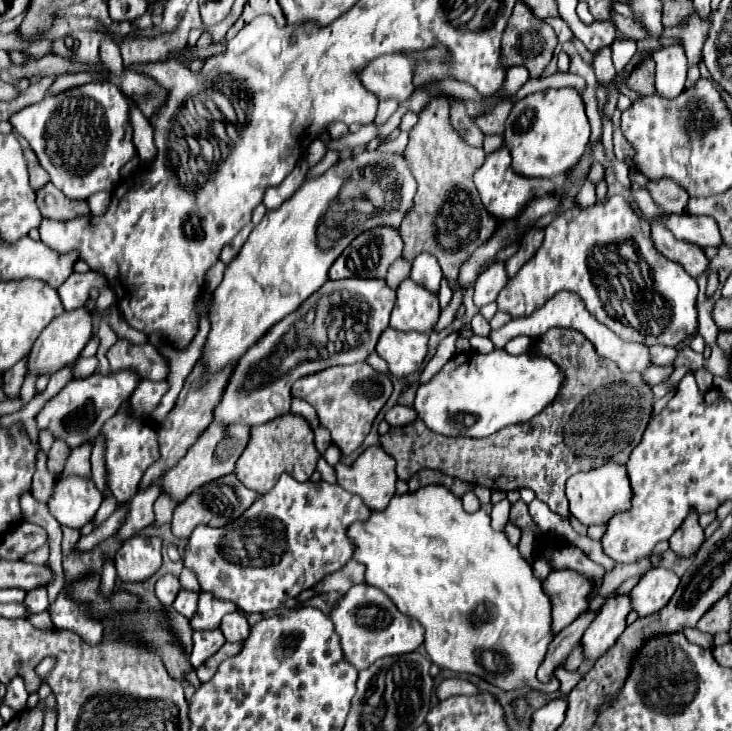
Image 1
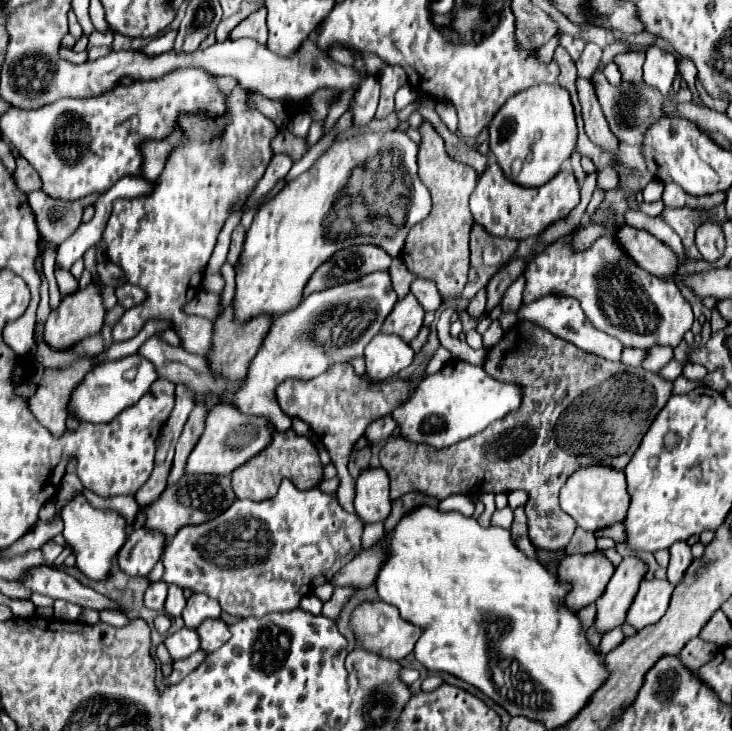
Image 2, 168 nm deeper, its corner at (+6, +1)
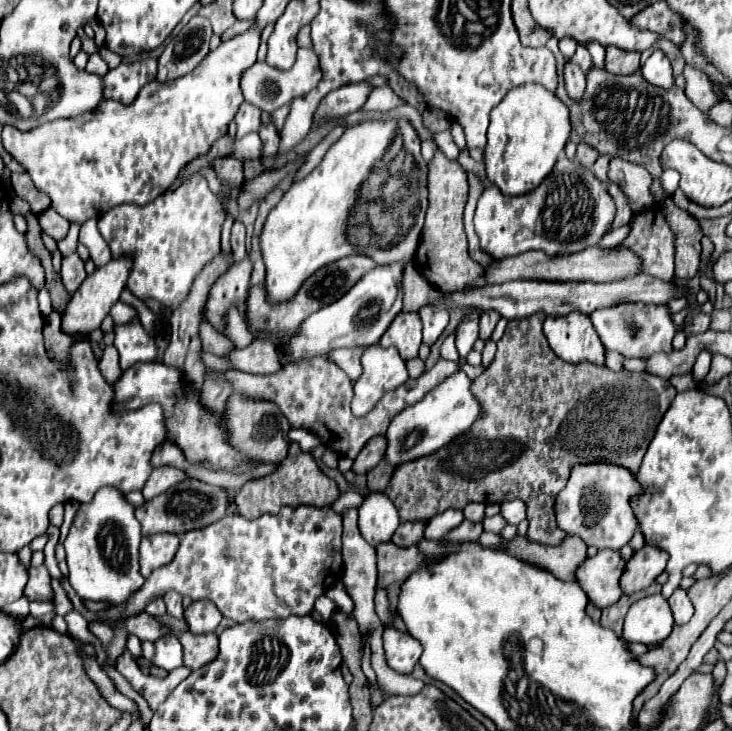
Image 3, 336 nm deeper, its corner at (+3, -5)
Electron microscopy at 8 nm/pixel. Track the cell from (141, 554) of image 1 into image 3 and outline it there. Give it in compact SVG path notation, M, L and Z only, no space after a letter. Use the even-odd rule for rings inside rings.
M155 534L145 536L141 540L141 574L143 578L149 578L149 574L165 564L175 556L179 546L177 534Z

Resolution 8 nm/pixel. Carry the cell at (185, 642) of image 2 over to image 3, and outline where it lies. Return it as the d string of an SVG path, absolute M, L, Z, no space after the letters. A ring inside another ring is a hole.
M167 636L155 642L155 656L151 658L151 664L167 672L181 666L181 644L175 636Z

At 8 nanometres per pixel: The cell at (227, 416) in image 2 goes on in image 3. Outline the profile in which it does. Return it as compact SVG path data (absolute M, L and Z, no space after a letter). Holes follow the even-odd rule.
M233 394L233 398L229 398L227 402L225 422L227 422L229 442L237 450L243 450L243 454L247 454L249 458L269 464L269 462L281 462L287 456L287 450L291 446L291 440L287 436L291 424L277 408L277 404L267 400L249 400L241 394Z

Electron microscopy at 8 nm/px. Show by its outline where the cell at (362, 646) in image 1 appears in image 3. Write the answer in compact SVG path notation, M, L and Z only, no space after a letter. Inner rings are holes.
M387 628L383 632L383 644L385 644L385 654L387 654L387 664L399 674L411 674L415 664L419 662L421 656L421 644L407 632L399 632L397 628Z

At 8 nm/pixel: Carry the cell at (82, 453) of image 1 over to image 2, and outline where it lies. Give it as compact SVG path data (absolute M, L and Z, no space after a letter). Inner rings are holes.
M84 488L82 494L84 494L96 508L118 512L128 524L132 524L134 518L136 518L136 514L138 514L138 504L136 504L136 500L134 500L132 496L114 496L114 500L108 500L108 498L102 498L102 496L94 494L94 492L88 490L88 488Z

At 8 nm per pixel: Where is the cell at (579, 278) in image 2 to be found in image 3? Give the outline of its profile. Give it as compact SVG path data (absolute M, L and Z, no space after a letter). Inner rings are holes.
M613 306L609 310L595 310L591 314L591 320L593 320L593 326L603 342L603 346L607 350L615 350L619 354L623 354L625 358L649 358L651 354L655 352L671 352L671 340L675 336L675 326L673 326L673 320L667 312L667 306L657 306L657 310L651 310L649 306Z

